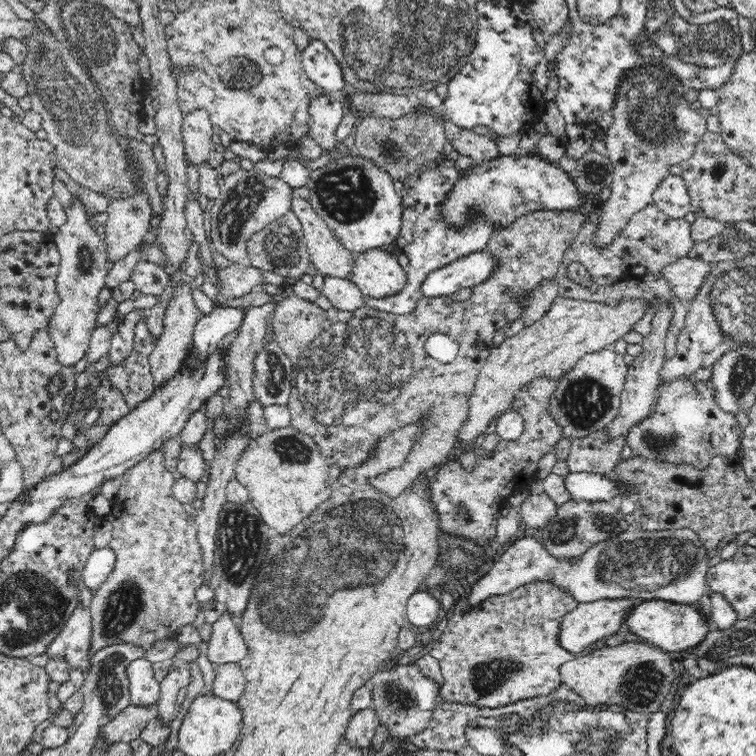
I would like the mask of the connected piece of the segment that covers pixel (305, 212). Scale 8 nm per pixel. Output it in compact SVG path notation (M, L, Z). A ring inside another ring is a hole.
M294 196L291 210L301 222L313 271L322 276L349 279L354 268L354 255L338 243L328 223L316 213L309 200Z

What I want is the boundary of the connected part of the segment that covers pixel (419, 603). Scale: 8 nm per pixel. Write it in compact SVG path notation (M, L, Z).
M420 590L413 594L407 602L407 618L410 625L421 630L430 630L440 614L441 604L434 592Z

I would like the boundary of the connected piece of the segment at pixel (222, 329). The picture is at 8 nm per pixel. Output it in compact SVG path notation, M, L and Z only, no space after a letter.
M232 307L214 308L210 314L204 314L196 323L189 352L184 358L186 373L195 373L219 348L221 340L231 336L243 321L242 309Z

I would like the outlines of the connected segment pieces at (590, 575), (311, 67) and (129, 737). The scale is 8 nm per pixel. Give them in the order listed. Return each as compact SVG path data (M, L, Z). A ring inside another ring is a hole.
M630 528L620 532L610 540L602 540L592 544L580 556L552 556L548 549L531 533L525 537L517 538L502 554L491 570L473 585L470 596L456 609L461 614L470 613L474 607L484 602L490 596L502 595L512 592L516 587L524 586L529 582L546 581L570 593L578 604L594 602L600 599L629 598L637 601L660 599L673 603L694 605L706 594L706 575L710 568L709 549L706 548L691 528L664 528L664 530L635 530Z
M310 39L308 45L301 50L301 65L304 66L305 73L309 79L323 88L326 93L332 90L340 90L345 87L341 66L333 55L333 52L320 40Z
M128 705L120 714L117 714L107 725L103 726L101 734L108 742L132 742L140 738L142 731L152 718L158 715L158 707L150 705L140 707Z

